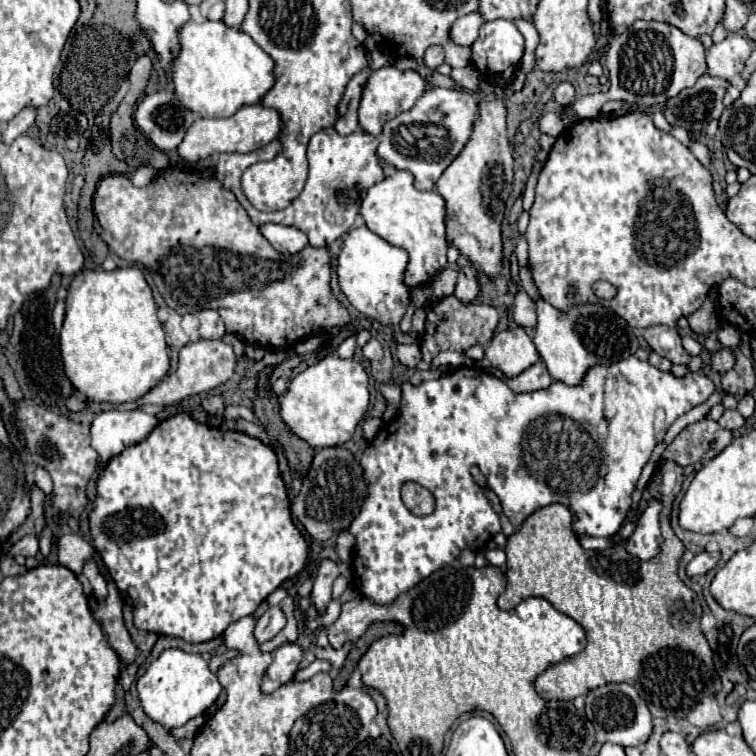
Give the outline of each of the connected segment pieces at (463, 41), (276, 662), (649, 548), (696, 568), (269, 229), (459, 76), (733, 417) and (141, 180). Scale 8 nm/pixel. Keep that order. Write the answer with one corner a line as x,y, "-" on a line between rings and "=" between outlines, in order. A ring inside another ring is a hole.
479,12
457,18
449,28
449,40
453,40
459,46
471,46
479,36
481,24
483,24
483,18
479,18
=
297,644
279,646
273,652
273,662
269,664
269,668
261,680
263,694
271,694
279,686
283,686
287,680
291,680
293,674
297,672
301,658
303,658
303,650
=
649,502
649,506
641,516
641,526
637,526
635,536
631,536
629,552
641,560
651,560
659,552
659,546
663,542
659,530
659,512
661,512
661,504
=
701,552
697,554
685,568
687,576
697,576
697,574
707,574
711,568
715,568
715,564
719,562
719,552
=
263,224
263,226
259,226
259,230
273,244
273,248
279,254
297,254
299,250
303,250
309,244
307,236
293,226
=
473,64
469,66
463,66
463,68
453,68
451,74
449,74
455,84
467,92
473,92
477,86
479,86
479,70
475,70
=
725,410
723,414
721,414
721,418
719,418
719,424
723,426
723,428
729,428
729,430
735,430
735,428
739,428
739,426
743,426
743,416
737,412
737,410
=
143,166
143,168
139,168
139,170
133,174
133,182
135,182
135,186
147,186
147,184
153,182
155,176
157,176
157,170
155,170
155,168

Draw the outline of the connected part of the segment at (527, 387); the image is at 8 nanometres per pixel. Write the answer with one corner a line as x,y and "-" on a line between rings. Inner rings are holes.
535,362
533,366
529,366
519,376
505,378
505,382
513,392
535,392
535,390
541,390
541,388
547,388
553,380
551,380
545,364

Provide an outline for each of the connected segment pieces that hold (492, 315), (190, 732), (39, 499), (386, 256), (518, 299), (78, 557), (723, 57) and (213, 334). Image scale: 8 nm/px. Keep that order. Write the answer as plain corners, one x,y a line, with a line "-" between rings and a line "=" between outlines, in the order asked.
455,296
441,298
433,302
431,306
425,306
427,314
427,324
425,324
425,334
421,340
421,356
429,364
441,350
455,350
455,352
465,352
467,348
475,344
489,344
493,338
493,332
497,328
497,310
493,306
485,304
463,304
=
197,716
197,718
189,720
185,726
171,730
171,735
175,738
195,738
195,734
201,730
203,724
205,724
205,716
=
31,488
31,512
27,516
27,520
13,532
13,542
17,538
23,538
27,534
33,534
33,536
41,536
43,528
45,528
45,514
43,514
43,502
45,502
45,494
39,490
39,488
=
357,226
357,228
351,228
343,240
343,246
335,260
335,272
339,276
339,286
341,286
343,294
359,312
363,312
371,320
379,320
381,324
397,326
409,304
409,286
403,282
403,272
407,268
407,262
409,262
409,258
407,258
405,250
391,246
389,242
379,238
375,232
371,232
367,226
=
519,290
515,294
515,312
513,312
513,320
519,326
535,326
535,318
537,318
537,310
535,310
535,302
525,294
525,290
=
65,534
59,538
59,564
71,572
81,572
83,562
93,556
93,546
77,534
=
729,32
727,38
719,44
713,44
707,50
707,72
731,80
745,66
745,60
751,54
751,42
741,32
=
199,310
195,316
199,318
199,336
201,338
209,338
209,340
223,338
225,326
217,310

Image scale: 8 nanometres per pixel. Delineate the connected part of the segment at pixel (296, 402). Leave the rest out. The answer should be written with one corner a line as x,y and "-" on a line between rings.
335,354
325,356
315,366
297,374
289,384
287,392
279,400
281,418
289,430
305,440
311,448
341,446
355,434
357,424
369,406
369,378
363,366
355,360
343,360

